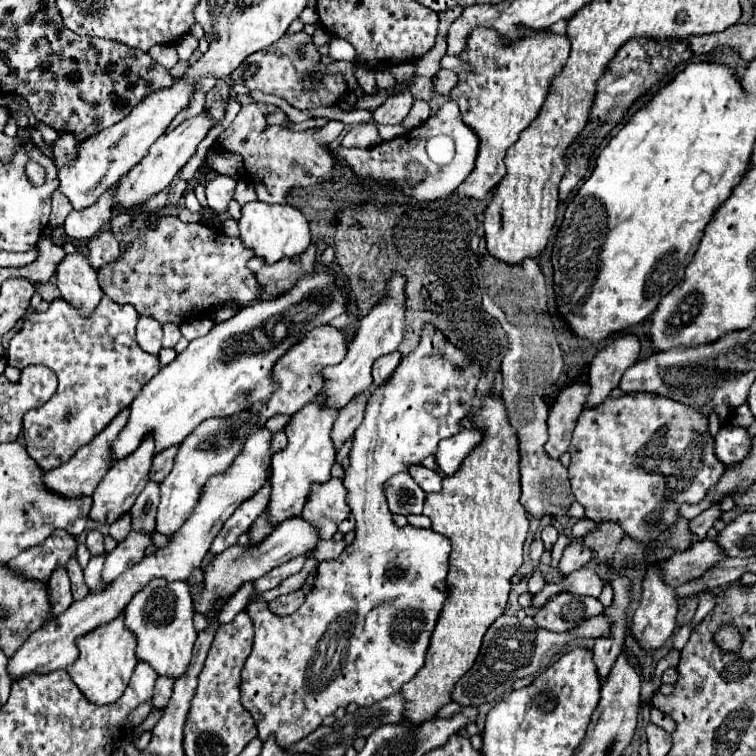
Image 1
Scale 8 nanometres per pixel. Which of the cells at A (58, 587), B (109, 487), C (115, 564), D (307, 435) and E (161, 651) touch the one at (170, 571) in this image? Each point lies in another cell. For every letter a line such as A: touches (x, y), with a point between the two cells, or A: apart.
A: touches (64, 610)
B: apart
C: touches (125, 571)
D: touches (269, 466)
E: touches (148, 584)

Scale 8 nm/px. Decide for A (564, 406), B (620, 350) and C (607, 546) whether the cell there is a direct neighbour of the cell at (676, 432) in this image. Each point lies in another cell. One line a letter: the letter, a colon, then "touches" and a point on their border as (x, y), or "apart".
A: touches (573, 429)
B: touches (597, 405)
C: touches (616, 522)

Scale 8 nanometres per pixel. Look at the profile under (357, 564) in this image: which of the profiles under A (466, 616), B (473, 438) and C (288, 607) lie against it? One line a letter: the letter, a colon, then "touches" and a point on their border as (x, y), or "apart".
A: touches (442, 606)
B: touches (445, 438)
C: touches (288, 614)

